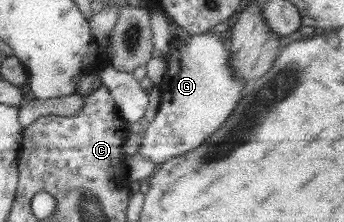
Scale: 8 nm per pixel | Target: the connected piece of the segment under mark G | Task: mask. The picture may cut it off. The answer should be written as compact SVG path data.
M211 32L189 34L187 40L170 37L167 72L158 85L161 97L154 120L144 124L138 154L157 166L190 152L221 127L239 103L248 85L229 66L228 44Z

